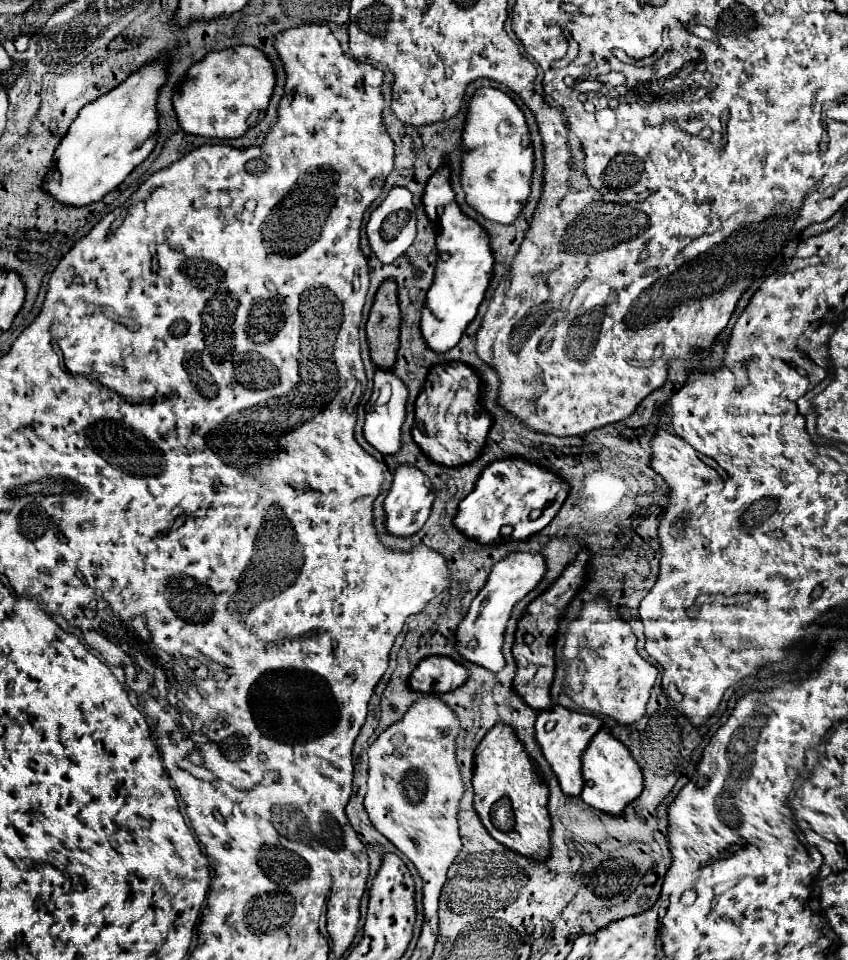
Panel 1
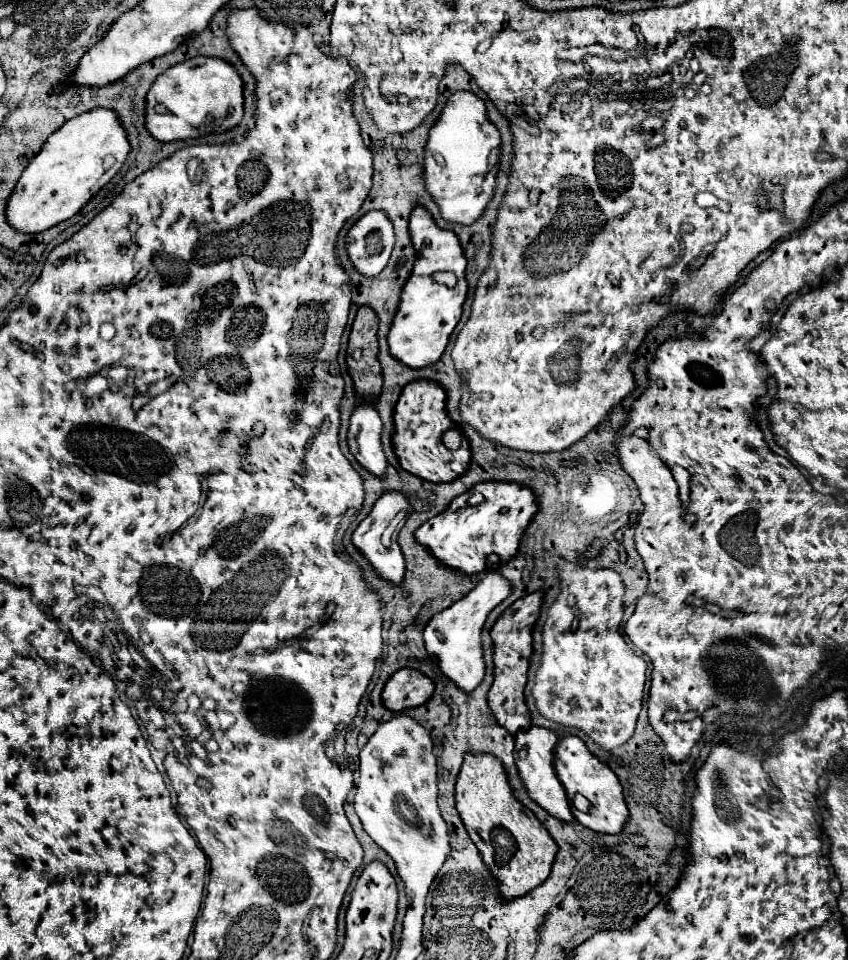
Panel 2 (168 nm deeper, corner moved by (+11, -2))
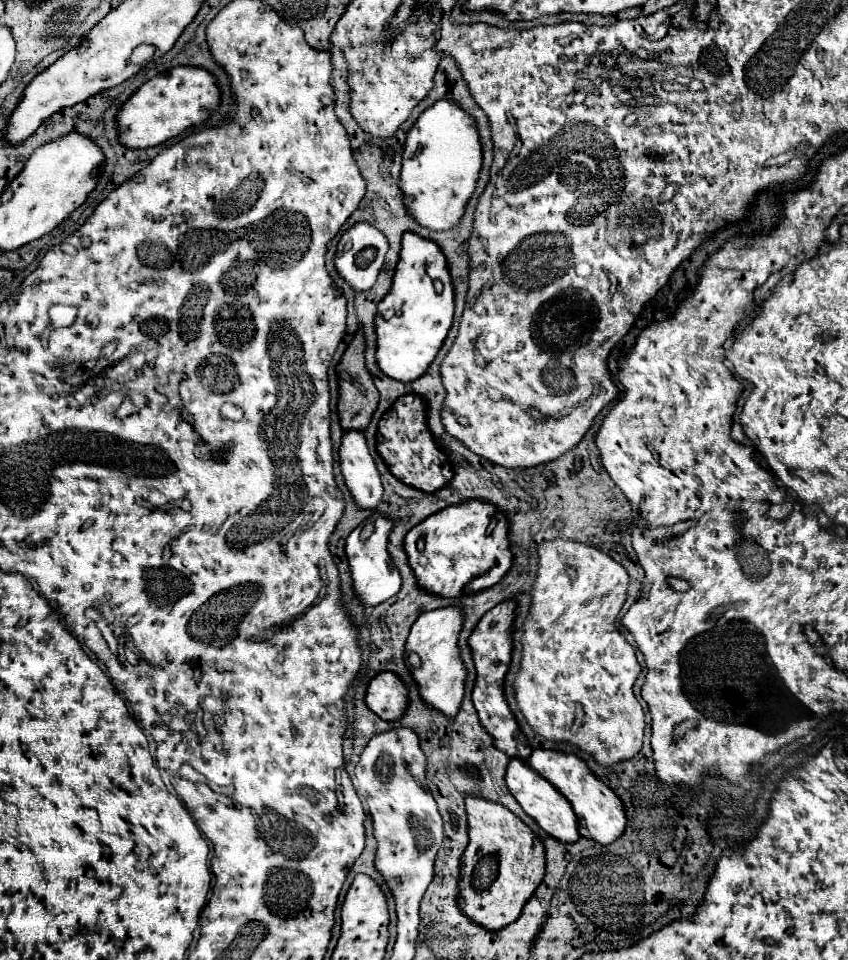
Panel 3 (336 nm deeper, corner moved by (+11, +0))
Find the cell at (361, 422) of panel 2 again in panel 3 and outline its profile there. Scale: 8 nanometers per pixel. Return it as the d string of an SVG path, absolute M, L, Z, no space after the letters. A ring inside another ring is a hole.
M347 431L339 447L339 467L343 483L359 509L375 509L381 501L383 487L373 457L361 431Z

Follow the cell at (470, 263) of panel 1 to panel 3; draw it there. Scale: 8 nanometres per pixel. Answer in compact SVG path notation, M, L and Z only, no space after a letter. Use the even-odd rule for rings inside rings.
M405 233L401 257L393 273L393 285L377 309L379 313L387 309L397 311L397 315L389 321L375 319L375 357L379 369L387 377L401 383L419 379L439 353L453 321L453 285L449 269L445 269L445 257L441 257L441 249L437 249L437 245L431 241L425 241L413 233Z

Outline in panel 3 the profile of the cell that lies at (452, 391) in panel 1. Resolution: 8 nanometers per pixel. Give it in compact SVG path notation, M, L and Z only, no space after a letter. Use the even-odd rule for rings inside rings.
M405 395L395 401L395 405L381 417L379 431L377 431L377 451L383 457L385 465L389 465L389 471L405 485L419 489L423 493L435 493L445 483L451 481L453 469L445 457L433 445L433 435L427 427L427 405L419 395Z

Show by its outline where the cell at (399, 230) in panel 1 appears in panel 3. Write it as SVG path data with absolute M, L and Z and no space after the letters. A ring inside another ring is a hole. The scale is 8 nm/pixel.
M357 223L343 233L337 245L335 267L355 291L367 291L377 281L387 249L389 245L379 229L373 229L369 223Z

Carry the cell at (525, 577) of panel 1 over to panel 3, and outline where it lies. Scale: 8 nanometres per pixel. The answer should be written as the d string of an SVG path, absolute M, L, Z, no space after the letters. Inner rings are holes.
M459 607L435 609L419 615L405 641L405 657L407 653L417 653L421 659L421 665L417 669L411 669L411 677L419 687L421 701L449 719L455 719L461 707L463 681L467 675L465 665L459 659L459 647L457 647L461 627L463 627L463 613Z

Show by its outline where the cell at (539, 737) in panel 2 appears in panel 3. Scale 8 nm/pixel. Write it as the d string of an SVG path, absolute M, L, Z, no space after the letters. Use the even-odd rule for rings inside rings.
M509 761L507 767L507 775L505 775L505 783L509 793L517 799L517 803L523 807L523 811L553 839L557 839L559 843L575 843L579 839L577 833L577 817L573 813L573 807L569 805L569 801L565 801L565 797L561 797L561 793L557 793L557 789L553 789L553 785L549 785L539 773L533 773L533 769L529 769L527 763L523 761Z

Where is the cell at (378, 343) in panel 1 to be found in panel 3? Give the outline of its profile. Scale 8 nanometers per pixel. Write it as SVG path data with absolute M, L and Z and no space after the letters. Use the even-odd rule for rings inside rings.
M359 331L353 339L353 343L347 347L345 355L341 357L339 365L337 365L337 375L339 375L339 403L337 403L337 411L339 411L339 419L341 419L341 429L343 431L365 431L365 427L369 425L377 403L379 403L379 393L373 385L373 379L369 377L369 371L365 369L365 357L363 357L363 331Z

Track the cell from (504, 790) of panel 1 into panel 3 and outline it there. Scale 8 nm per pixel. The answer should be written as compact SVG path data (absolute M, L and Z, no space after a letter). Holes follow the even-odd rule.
M465 797L469 815L469 843L461 857L457 905L465 917L487 931L499 931L523 911L523 905L535 893L545 875L545 849L531 829L513 813L493 805L493 801L477 801Z

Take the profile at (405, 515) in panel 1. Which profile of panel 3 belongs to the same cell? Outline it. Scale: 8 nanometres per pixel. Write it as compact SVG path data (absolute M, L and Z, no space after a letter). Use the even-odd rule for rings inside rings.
M375 513L371 517L371 521L373 521L371 537L361 539L363 527L357 527L347 537L347 547L345 547L349 569L351 569L353 591L363 607L375 607L375 605L387 601L389 597L393 597L401 589L401 575L397 573L397 569L393 569L393 565L389 561L389 553L387 553L387 537L389 537L389 529L391 529L393 521L387 521L387 517L381 517L381 513Z

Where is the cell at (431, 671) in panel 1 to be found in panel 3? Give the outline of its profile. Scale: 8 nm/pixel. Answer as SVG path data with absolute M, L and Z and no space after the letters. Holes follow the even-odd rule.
M379 673L369 681L365 703L367 707L385 721L397 721L405 713L407 689L395 673Z

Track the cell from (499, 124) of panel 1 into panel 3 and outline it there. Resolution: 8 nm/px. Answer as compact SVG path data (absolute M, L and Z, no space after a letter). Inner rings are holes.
M441 99L425 109L409 129L403 145L399 189L409 217L431 231L453 229L475 191L481 163L483 155L475 123L461 107Z

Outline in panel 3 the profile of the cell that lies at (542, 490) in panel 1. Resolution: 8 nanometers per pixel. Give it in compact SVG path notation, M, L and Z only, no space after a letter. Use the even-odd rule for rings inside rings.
M481 501L451 505L427 517L407 533L403 547L417 587L437 597L471 595L493 587L509 571L513 557L509 551L505 515L491 505L481 505Z

